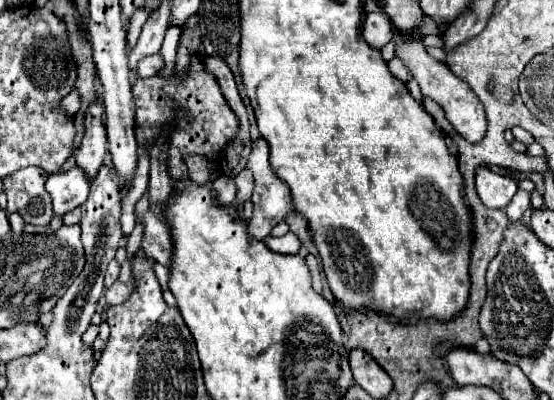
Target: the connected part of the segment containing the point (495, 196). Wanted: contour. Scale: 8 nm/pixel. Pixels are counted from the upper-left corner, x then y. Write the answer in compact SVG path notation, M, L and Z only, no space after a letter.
M487 166L477 170L477 194L481 202L489 208L505 208L517 192L517 182L509 176L491 172Z

